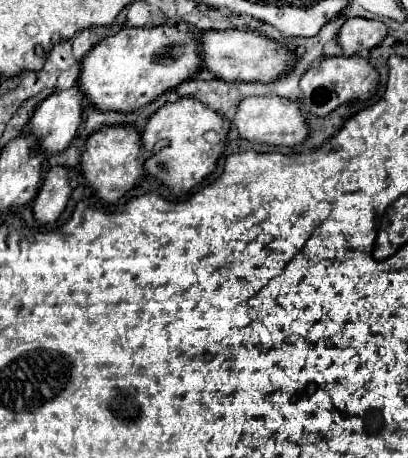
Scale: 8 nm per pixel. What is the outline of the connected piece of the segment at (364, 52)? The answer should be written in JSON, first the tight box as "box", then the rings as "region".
{"box":[339,18,389,58],"region":[[[349,18],[339,30],[339,44],[343,46],[345,56],[363,56],[369,58],[369,52],[383,42],[389,28],[381,20]]]}

